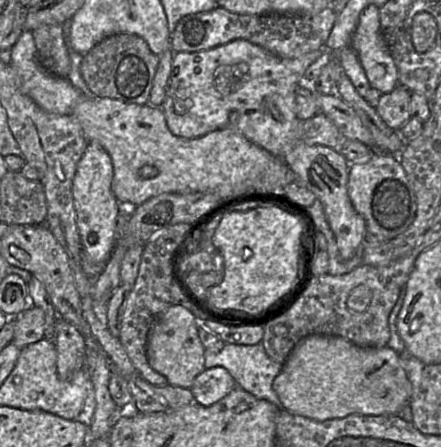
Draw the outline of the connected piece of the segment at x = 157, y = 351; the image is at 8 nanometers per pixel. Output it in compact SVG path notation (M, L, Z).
M171 305L156 320L148 334L148 362L167 379L169 385L190 389L195 378L205 369L205 348L198 335L199 323L188 309L180 305Z

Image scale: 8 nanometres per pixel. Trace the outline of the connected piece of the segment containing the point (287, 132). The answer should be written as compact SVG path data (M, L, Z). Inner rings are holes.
M236 39L205 51L175 53L166 98L161 109L169 130L175 136L194 139L234 126L254 144L281 157L295 178L312 191L321 202L328 224L334 233L340 256L343 260L349 260L363 249L366 234L366 222L353 207L348 193L351 163L338 149L303 143L301 141L303 121L298 118L296 112L295 90L304 83L307 68L326 51L323 47L299 58L282 58L247 40Z

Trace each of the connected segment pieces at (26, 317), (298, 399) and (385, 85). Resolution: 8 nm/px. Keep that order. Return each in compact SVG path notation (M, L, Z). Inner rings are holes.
M38 306L27 307L13 317L14 335L11 343L18 348L38 342L44 338L45 315Z
M311 334L298 341L272 388L284 409L318 422L353 414L397 415L412 396L412 384L395 350L362 347L341 336L324 334Z
M368 5L361 13L351 47L355 50L373 89L381 94L390 93L399 84L398 69L381 33L380 8Z

